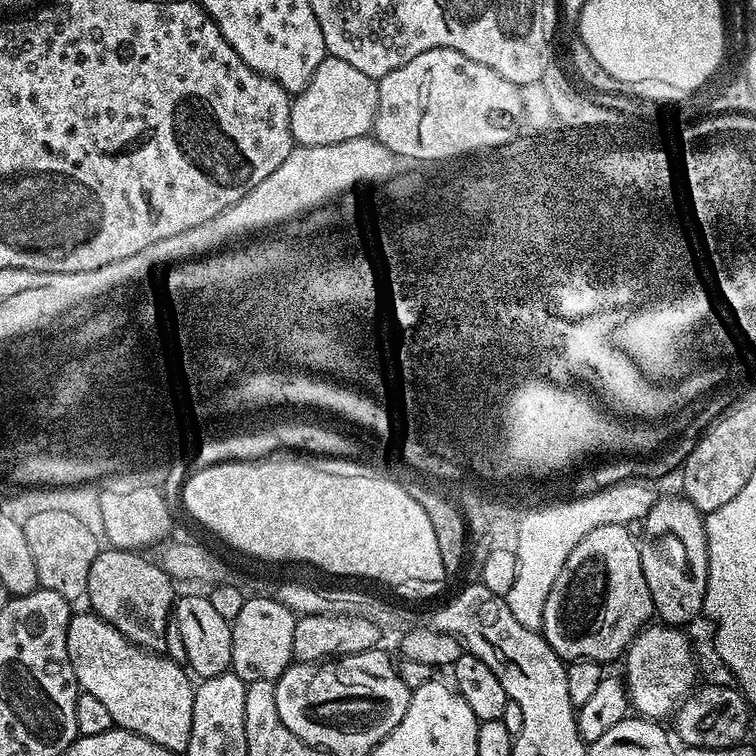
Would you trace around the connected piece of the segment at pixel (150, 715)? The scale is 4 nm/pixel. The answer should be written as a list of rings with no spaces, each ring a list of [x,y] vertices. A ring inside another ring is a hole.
[[[77,611],[73,615],[66,630],[66,650],[70,654],[70,666],[76,675],[77,685],[104,703],[115,727],[130,730],[166,750],[174,750],[178,754],[187,753],[190,726],[194,722],[196,689],[193,677],[181,665],[168,659],[167,655],[139,648],[136,644],[130,643],[114,625],[107,624],[95,612],[83,611]]]

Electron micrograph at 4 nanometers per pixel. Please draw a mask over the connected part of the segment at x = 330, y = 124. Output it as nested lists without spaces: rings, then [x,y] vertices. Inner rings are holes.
[[[325,56],[314,70],[306,90],[293,99],[290,110],[290,130],[297,145],[330,146],[350,142],[350,138],[367,136],[373,131],[378,110],[377,81],[371,80],[362,70],[342,62],[342,58]]]

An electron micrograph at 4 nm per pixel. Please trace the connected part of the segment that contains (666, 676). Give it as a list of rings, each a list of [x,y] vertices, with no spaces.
[[[652,622],[641,628],[638,635],[628,643],[628,650],[622,657],[624,672],[622,679],[625,688],[628,689],[629,705],[643,719],[654,720],[657,722],[667,721],[670,713],[697,687],[698,684],[698,663],[696,656],[692,653],[692,644],[683,636],[679,627],[663,622]]]

